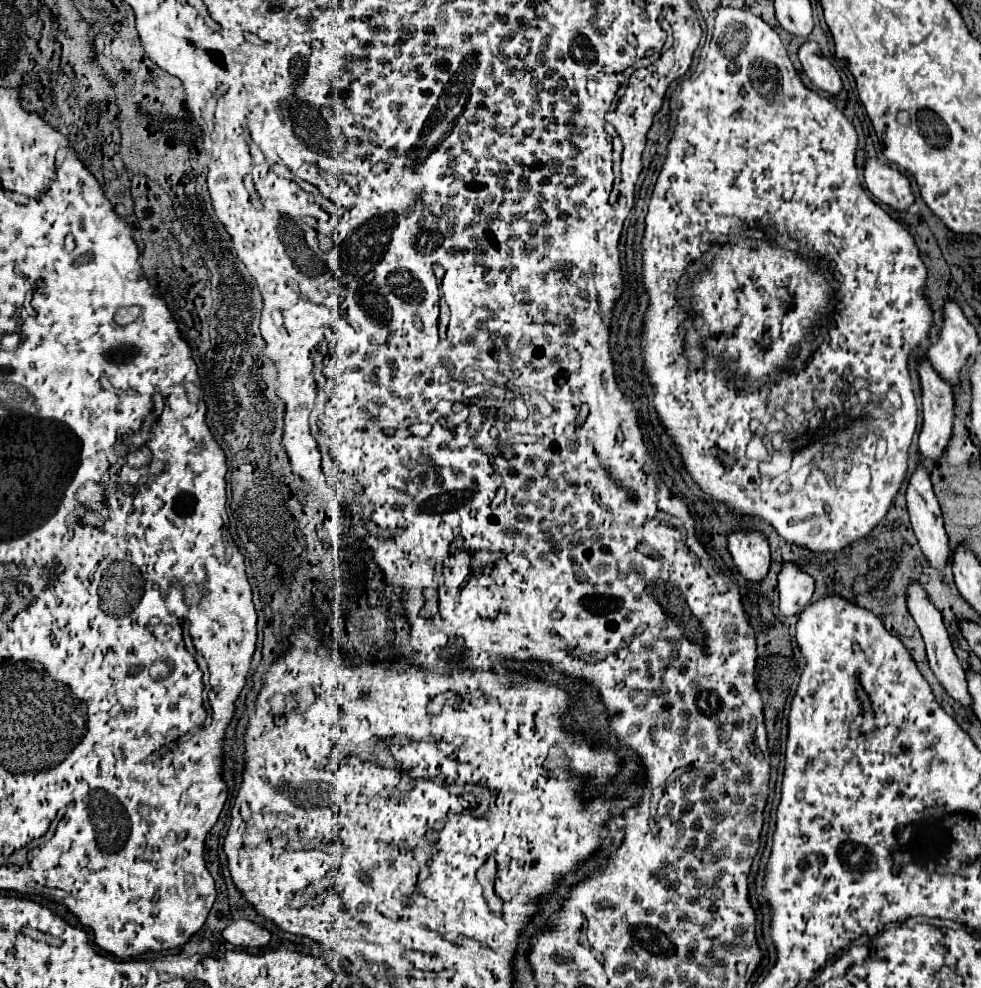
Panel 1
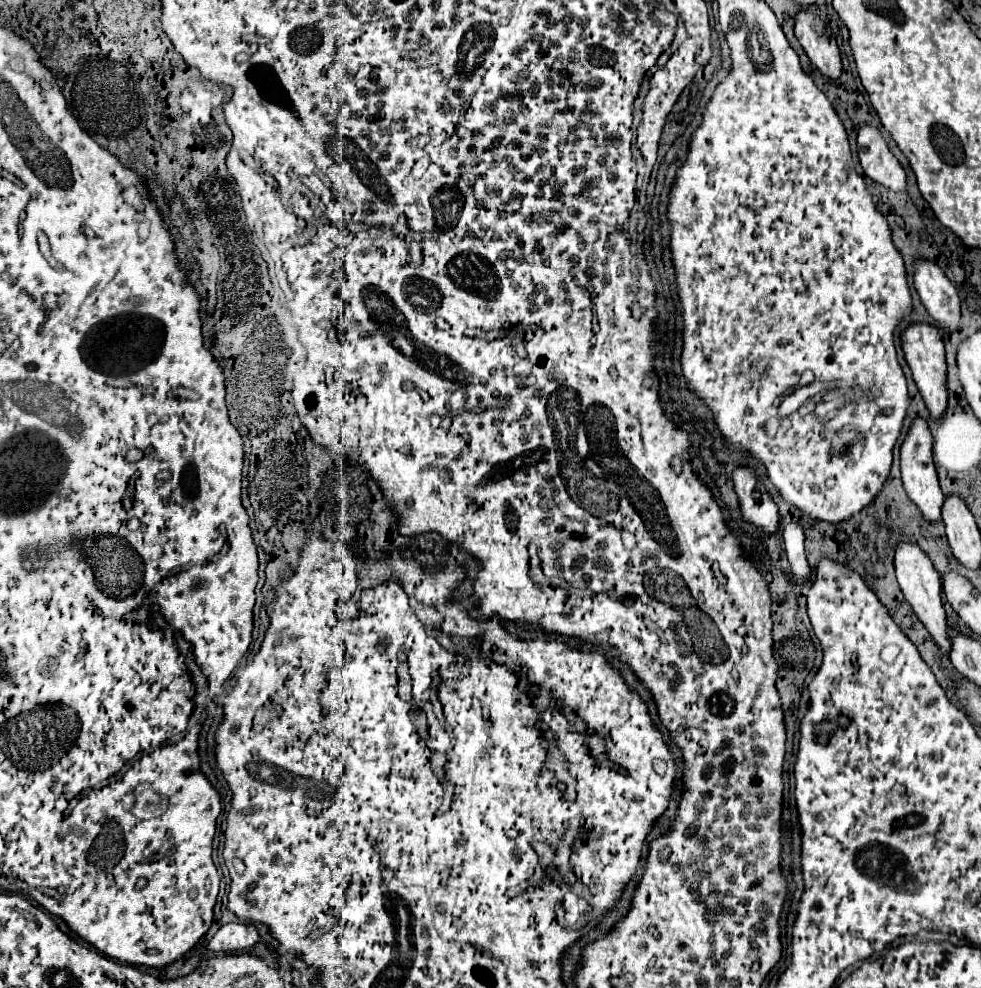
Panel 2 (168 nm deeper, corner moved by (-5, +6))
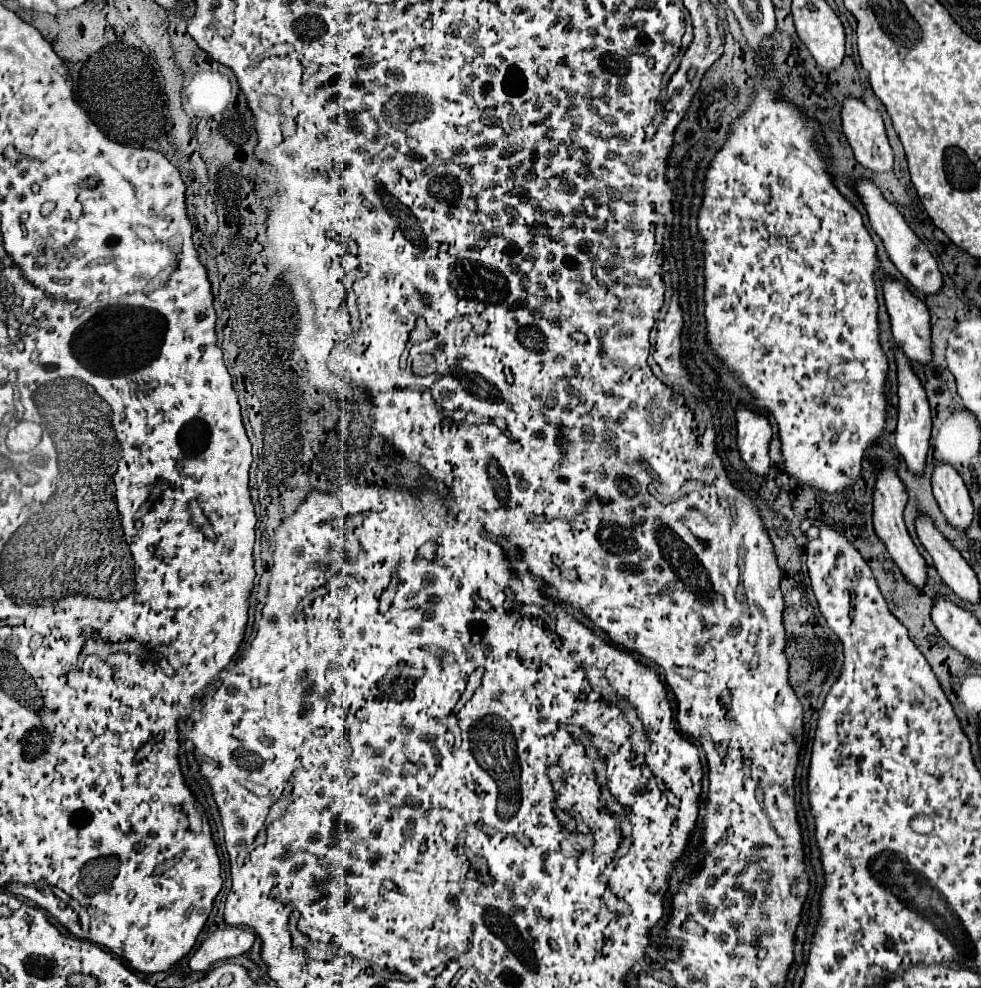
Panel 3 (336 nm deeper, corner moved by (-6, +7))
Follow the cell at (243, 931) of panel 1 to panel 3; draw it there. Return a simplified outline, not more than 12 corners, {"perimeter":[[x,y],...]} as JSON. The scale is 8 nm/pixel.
{"perimeter":[[217,930],[191,956],[193,972],[245,954],[255,936]]}

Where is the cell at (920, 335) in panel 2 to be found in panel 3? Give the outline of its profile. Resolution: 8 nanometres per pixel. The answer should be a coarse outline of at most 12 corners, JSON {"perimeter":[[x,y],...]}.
{"perimeter":[[895,278],[883,298],[895,342],[913,362],[931,360],[929,310]]}

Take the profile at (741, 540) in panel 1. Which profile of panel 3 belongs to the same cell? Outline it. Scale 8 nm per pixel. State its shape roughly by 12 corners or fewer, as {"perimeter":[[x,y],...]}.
{"perimeter":[[737,406],[737,446],[747,468],[769,472],[769,420]]}

